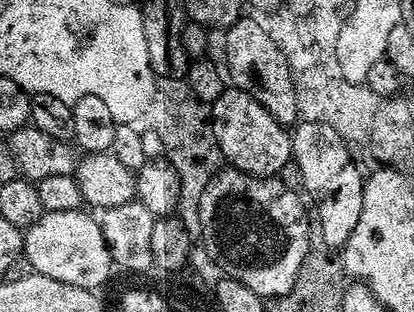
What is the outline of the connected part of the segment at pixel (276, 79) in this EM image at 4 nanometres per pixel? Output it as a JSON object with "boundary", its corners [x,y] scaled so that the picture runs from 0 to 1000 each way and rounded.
{"boundary":[[[609,54],[572,58],[570,71],[539,103],[539,112],[543,189],[539,199],[546,205],[546,240],[558,276],[604,298],[604,311],[614,311],[614,324],[630,330],[676,394],[713,397],[725,353],[705,282],[705,237],[671,144]]]}

